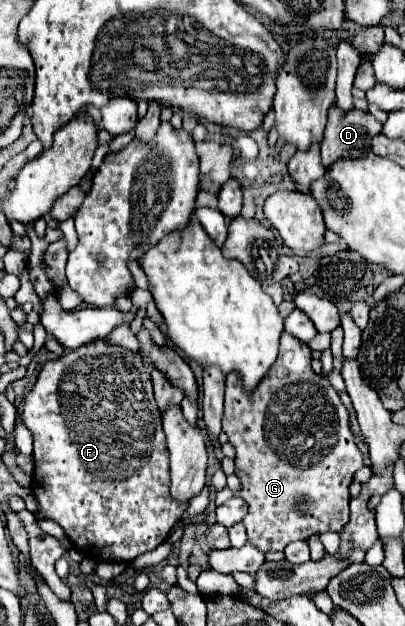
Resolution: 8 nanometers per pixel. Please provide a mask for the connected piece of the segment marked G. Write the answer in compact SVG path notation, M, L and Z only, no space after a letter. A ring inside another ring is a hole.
M282 332L276 364L272 364L268 376L264 376L262 384L258 384L252 392L244 392L238 372L230 372L226 376L222 430L236 448L236 476L242 486L236 492L230 488L220 490L216 494L216 506L234 496L244 498L250 506L244 518L248 540L262 552L284 550L286 544L308 540L314 534L340 532L340 528L344 528L350 520L348 486L354 480L354 472L364 466L362 452L348 428L348 410L330 382L324 376L314 374L310 366L310 352L308 344L300 344L300 340Z

